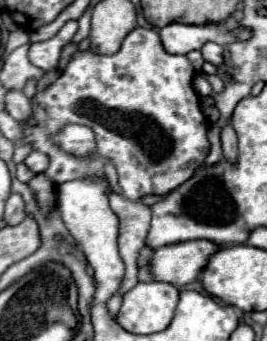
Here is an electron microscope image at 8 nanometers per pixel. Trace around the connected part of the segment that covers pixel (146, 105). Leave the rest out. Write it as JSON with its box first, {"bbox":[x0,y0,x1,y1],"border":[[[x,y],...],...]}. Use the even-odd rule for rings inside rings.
{"bbox":[16,27,210,317],"border":[[[136,27],[134,31],[126,35],[120,51],[114,55],[100,55],[90,49],[76,51],[70,63],[66,65],[66,69],[62,71],[62,75],[32,99],[32,115],[22,121],[24,137],[16,141],[16,147],[32,145],[34,151],[40,149],[44,155],[48,155],[50,159],[48,177],[54,179],[56,185],[64,181],[72,181],[76,177],[102,177],[106,159],[110,159],[118,171],[120,193],[116,191],[110,193],[110,207],[120,219],[118,247],[126,263],[126,275],[124,275],[120,291],[108,301],[108,309],[112,317],[116,317],[122,305],[122,293],[126,293],[138,283],[136,259],[138,259],[140,249],[144,247],[144,239],[150,227],[150,209],[138,203],[138,199],[144,195],[166,195],[172,189],[176,189],[178,185],[182,185],[186,179],[192,177],[192,173],[202,165],[202,161],[206,159],[210,151],[210,143],[206,139],[208,121],[200,109],[200,101],[192,87],[192,79],[194,79],[194,69],[184,55],[166,53],[154,29]],[[68,123],[80,123],[80,125],[88,125],[94,129],[98,149],[90,165],[56,165],[56,149],[52,149],[50,135]]]}

